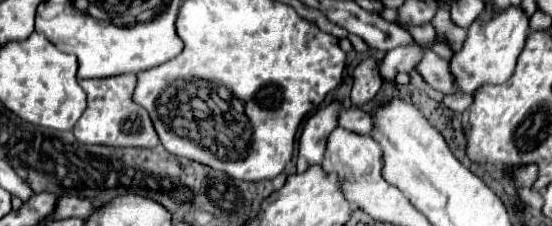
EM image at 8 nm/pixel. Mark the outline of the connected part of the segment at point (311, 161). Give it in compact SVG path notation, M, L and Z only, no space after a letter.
M332 100L330 104L318 108L312 116L308 116L298 142L298 172L304 172L306 168L324 160L328 134L338 126L338 114L342 108L344 106L340 100Z

